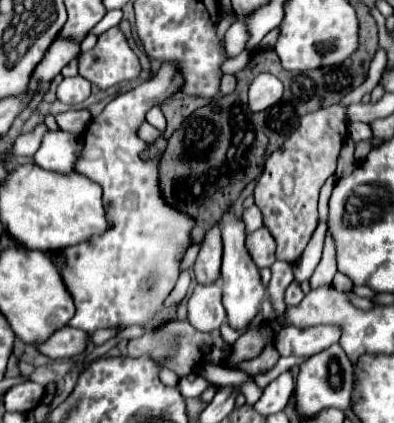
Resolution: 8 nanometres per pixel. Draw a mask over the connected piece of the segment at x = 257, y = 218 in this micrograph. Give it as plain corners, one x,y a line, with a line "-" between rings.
251,205
245,213
243,213
243,223
245,223
245,233
249,235
251,231
257,231
259,227
263,227
263,217
261,217
261,211

